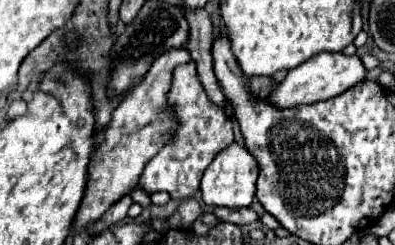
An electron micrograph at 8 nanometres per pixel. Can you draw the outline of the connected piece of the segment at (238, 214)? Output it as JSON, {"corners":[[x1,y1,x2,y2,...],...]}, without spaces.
{"corners":[[215,208,213,214,217,216,219,222,231,222,237,226,257,220,257,214,251,208]]}

